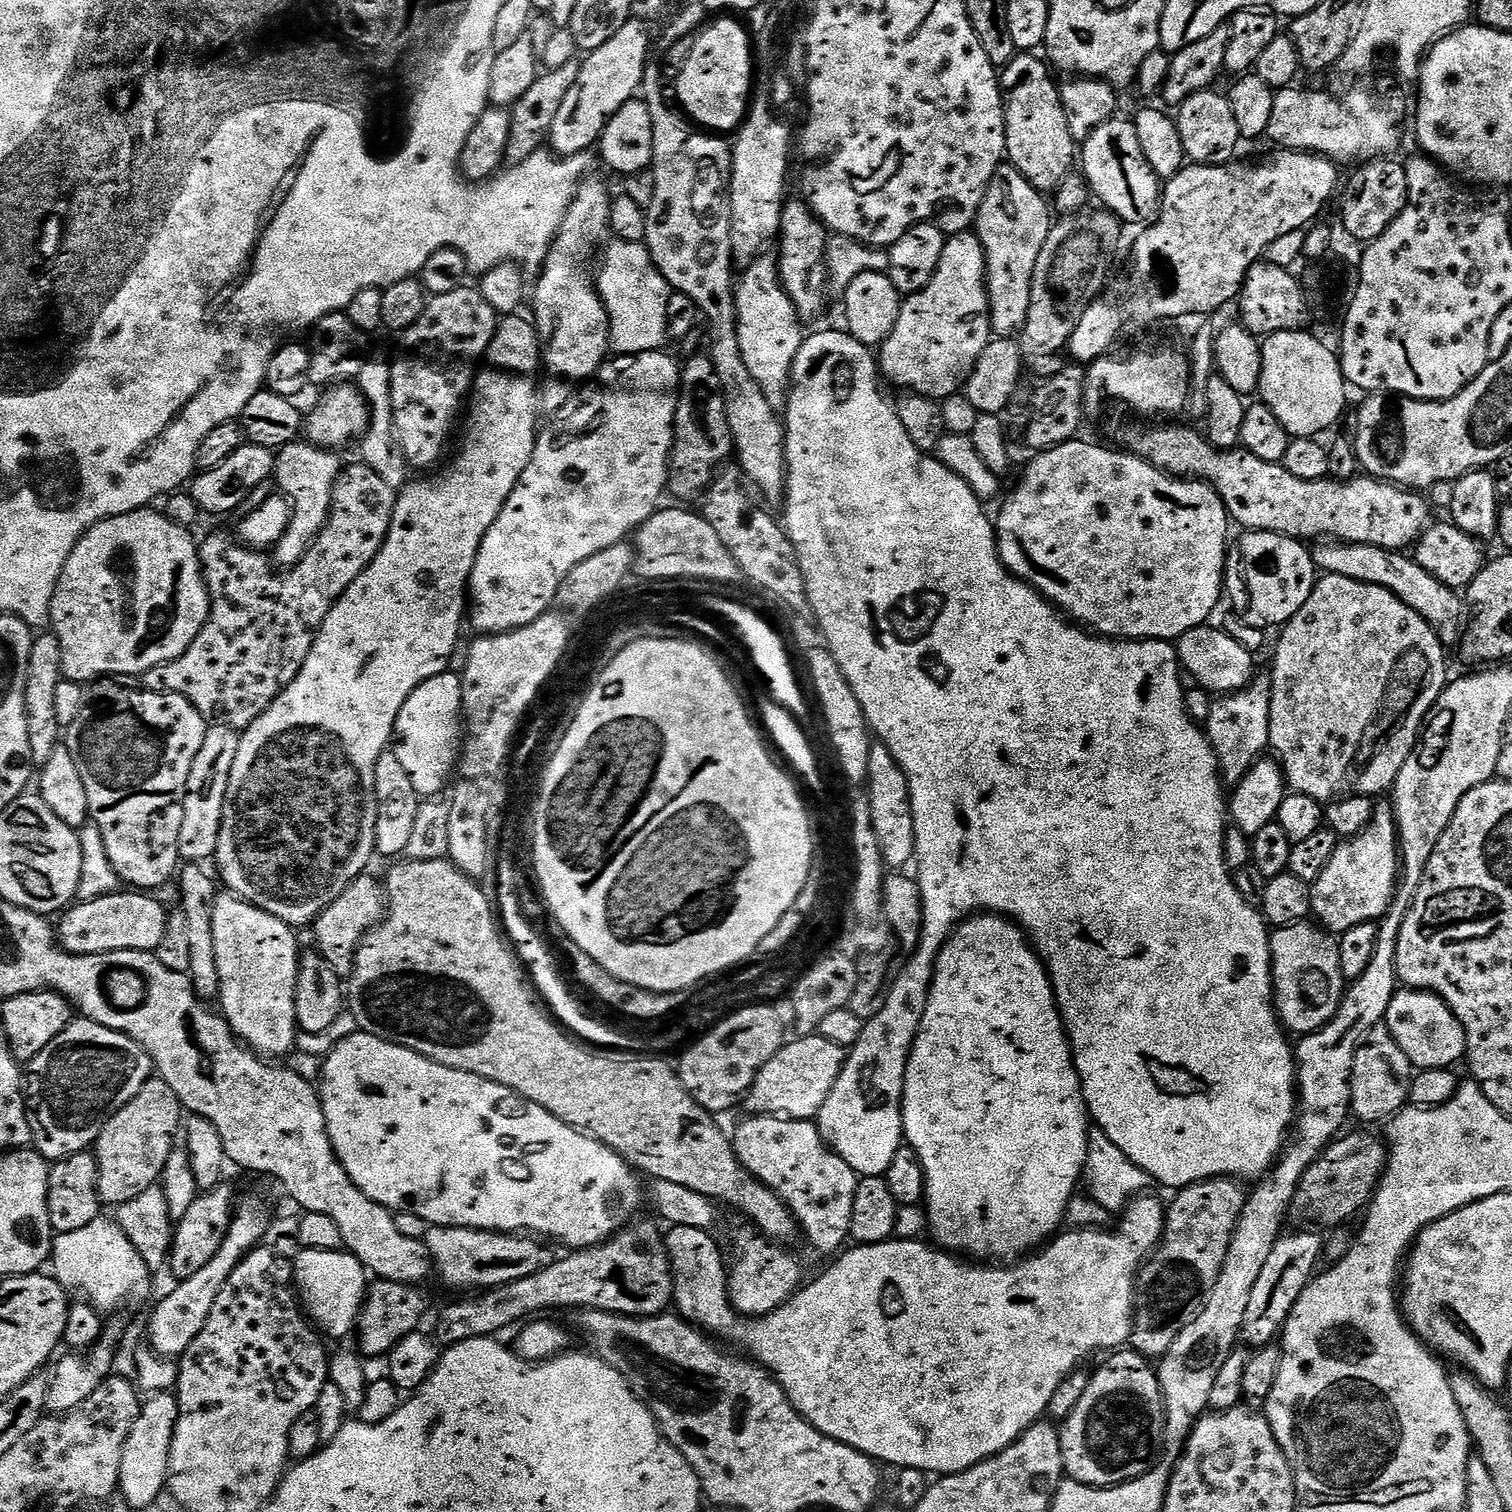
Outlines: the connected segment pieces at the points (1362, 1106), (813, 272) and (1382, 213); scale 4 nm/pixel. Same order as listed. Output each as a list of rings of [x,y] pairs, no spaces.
[[[1387,1023],[1375,1024],[1364,1035],[1352,1063],[1352,1107],[1351,1115],[1368,1124],[1387,1122],[1409,1103],[1408,1091],[1412,1085],[1414,1069],[1402,1054],[1402,1046],[1394,1042]]]
[[[789,199],[784,205],[779,232],[778,267],[780,280],[789,298],[794,302],[797,312],[805,321],[812,320],[824,312],[830,293],[828,274],[828,242],[830,233],[823,222],[814,215],[803,199]]]
[[[1381,158],[1359,165],[1348,180],[1348,189],[1344,192],[1344,205],[1340,208],[1340,220],[1344,228],[1356,240],[1371,242],[1376,240],[1402,214],[1408,204],[1408,183],[1406,170],[1396,158]]]

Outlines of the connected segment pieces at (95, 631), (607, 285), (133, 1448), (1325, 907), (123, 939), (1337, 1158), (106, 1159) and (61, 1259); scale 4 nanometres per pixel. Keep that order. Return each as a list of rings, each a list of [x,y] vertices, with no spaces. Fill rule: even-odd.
[[[151,507],[139,508],[126,514],[118,514],[98,522],[74,546],[70,558],[66,558],[66,566],[56,584],[52,599],[51,631],[56,633],[58,642],[62,646],[63,679],[77,682],[92,682],[97,678],[124,678],[120,676],[143,677],[145,672],[154,670],[154,666],[162,666],[174,658],[178,658],[198,638],[202,626],[208,620],[208,611],[212,608],[212,601],[208,595],[208,587],[204,581],[204,570],[200,566],[200,549],[197,541],[192,541],[193,533],[189,529],[178,526],[172,519],[165,516],[163,511],[152,512]]]
[[[613,239],[603,249],[594,283],[608,311],[613,353],[635,356],[638,352],[655,352],[665,347],[664,340],[669,339],[667,302],[670,289],[644,244]]]
[[[171,1391],[151,1393],[141,1403],[140,1413],[130,1430],[122,1454],[119,1495],[132,1508],[148,1508],[168,1487],[170,1446],[174,1442],[174,1430],[180,1413],[180,1402]]]
[[[1380,802],[1370,822],[1358,835],[1337,843],[1330,862],[1326,862],[1326,870],[1322,870],[1311,885],[1311,915],[1317,916],[1315,919],[1332,934],[1342,934],[1359,924],[1379,921],[1388,913],[1388,905],[1396,897],[1399,874],[1400,838],[1396,814],[1391,803]]]
[[[117,890],[110,896],[73,903],[59,920],[58,942],[73,956],[118,950],[155,952],[162,934],[166,934],[168,912],[155,895],[140,890]]]
[[[1368,1132],[1341,1135],[1324,1149],[1324,1153],[1309,1166],[1300,1180],[1298,1190],[1292,1199],[1291,1219],[1301,1220],[1304,1223],[1301,1225],[1304,1226],[1319,1226],[1321,1229],[1328,1228],[1327,1230],[1339,1229],[1355,1212],[1363,1213],[1371,1204],[1372,1195],[1380,1185],[1387,1164],[1388,1145],[1381,1137],[1379,1140]]]
[[[153,1078],[144,1083],[142,1090],[138,1090],[122,1110],[109,1118],[94,1145],[101,1205],[122,1205],[161,1183],[167,1159],[178,1148],[185,1116],[178,1094],[174,1094],[164,1080]]]
[[[107,1216],[95,1219],[89,1225],[82,1226],[80,1230],[59,1233],[53,1239],[50,1270],[53,1279],[59,1281],[65,1289],[80,1290],[92,1307],[102,1314],[109,1314],[108,1312],[118,1309],[126,1301],[140,1302],[146,1299],[148,1294],[150,1296],[152,1292],[150,1272],[142,1260],[141,1254],[133,1247],[132,1242],[128,1240],[128,1236],[121,1230],[117,1221],[111,1217],[108,1219]]]

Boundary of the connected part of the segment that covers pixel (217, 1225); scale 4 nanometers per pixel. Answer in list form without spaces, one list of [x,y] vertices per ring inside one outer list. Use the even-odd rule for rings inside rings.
[[[231,1183],[219,1184],[214,1190],[200,1192],[190,1204],[189,1210],[175,1221],[172,1244],[168,1252],[167,1265],[172,1268],[177,1281],[189,1280],[218,1254],[222,1242],[232,1225],[234,1200],[232,1204]]]

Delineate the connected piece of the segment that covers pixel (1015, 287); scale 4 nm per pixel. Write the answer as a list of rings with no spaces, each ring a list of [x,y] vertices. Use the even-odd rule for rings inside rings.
[[[1005,162],[998,166],[998,170],[994,174],[994,178],[990,178],[990,182],[988,183],[988,189],[986,190],[986,194],[982,198],[982,206],[980,207],[980,209],[978,210],[978,214],[976,215],[974,231],[976,233],[976,236],[980,239],[980,245],[982,245],[984,248],[984,257],[986,258],[986,266],[988,267],[988,275],[986,279],[988,282],[988,309],[990,310],[990,314],[992,315],[992,331],[993,333],[995,333],[997,337],[1002,339],[1016,340],[1018,337],[1020,337],[1020,335],[1022,334],[1022,330],[1026,326],[1026,318],[1030,314],[1030,286],[1032,285],[1032,279],[1034,278],[1034,266],[1038,262],[1038,254],[1042,254],[1042,246],[1046,246],[1046,238],[1050,234],[1050,230],[1052,229],[1054,223],[1054,215],[1052,216],[1053,209],[1050,207],[1050,204],[1049,204],[1050,209],[1048,209],[1048,204],[1044,200],[1047,200],[1045,193],[1039,192],[1034,186],[1030,186],[1030,182],[1026,182],[1026,178],[1022,178],[1022,174],[1018,171],[1017,168],[1015,168],[1015,166]]]

